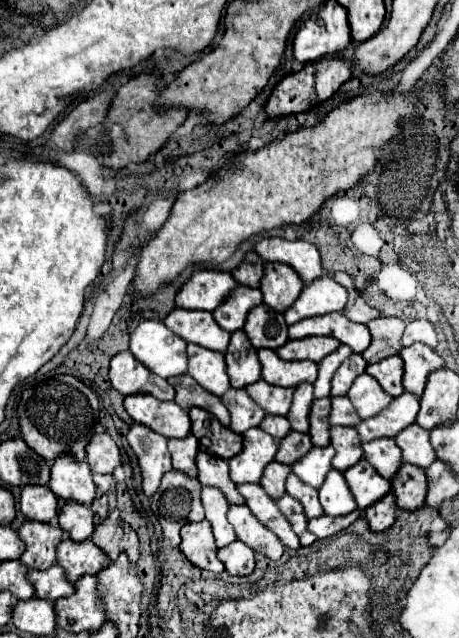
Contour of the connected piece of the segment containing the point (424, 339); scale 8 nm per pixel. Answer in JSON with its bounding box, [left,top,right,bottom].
[401,319,437,349]

